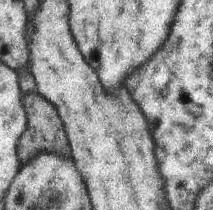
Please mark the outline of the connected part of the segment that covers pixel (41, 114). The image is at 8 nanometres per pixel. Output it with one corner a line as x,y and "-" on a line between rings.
39,91
25,93
29,114
28,130
20,139
19,155
24,165
43,152
72,157
73,148
59,108

